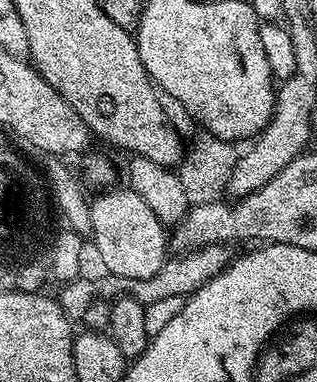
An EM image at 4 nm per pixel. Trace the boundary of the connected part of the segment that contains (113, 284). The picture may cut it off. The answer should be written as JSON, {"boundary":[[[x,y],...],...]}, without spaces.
{"boundary":[[[217,243],[211,247],[183,252],[176,256],[178,258],[174,257],[174,255],[169,256],[164,265],[160,267],[159,272],[154,273],[150,278],[126,278],[105,272],[100,279],[94,281],[92,278],[86,277],[86,275],[79,275],[70,282],[63,282],[60,287],[62,292],[57,292],[56,298],[70,320],[81,321],[85,310],[88,309],[88,305],[93,303],[97,297],[110,301],[120,295],[130,295],[145,305],[169,296],[188,297],[200,290],[205,283],[212,281],[212,277],[216,277],[225,269],[227,263],[231,262],[232,259],[230,250],[231,248],[227,244]]]}

